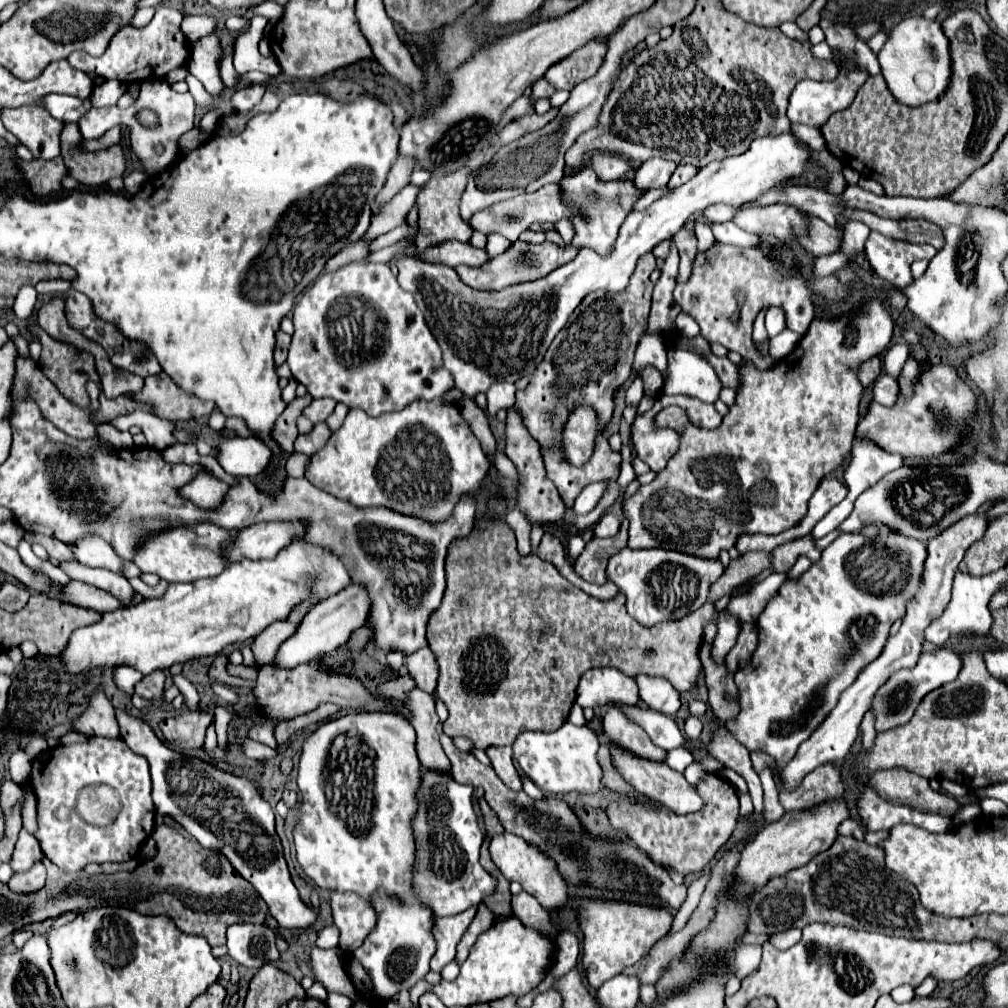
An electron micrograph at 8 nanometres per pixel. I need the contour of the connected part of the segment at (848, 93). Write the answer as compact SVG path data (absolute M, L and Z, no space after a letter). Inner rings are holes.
M840 62L838 64L838 76L830 82L816 82L816 80L800 80L790 96L790 106L788 106L788 118L796 124L806 124L812 128L822 128L826 124L826 120L838 112L844 110L852 104L858 88L870 78L868 72L858 70L854 66L848 66L848 62Z

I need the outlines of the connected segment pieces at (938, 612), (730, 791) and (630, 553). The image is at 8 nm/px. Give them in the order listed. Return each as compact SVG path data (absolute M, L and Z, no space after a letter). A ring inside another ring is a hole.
M988 502L984 506L980 506L974 514L964 516L962 520L958 520L956 524L948 526L944 532L940 532L938 536L930 538L926 542L926 560L924 560L924 572L922 572L922 580L920 580L920 590L916 592L916 596L912 600L908 600L906 604L906 616L904 622L900 626L900 630L888 638L888 644L884 648L884 652L872 662L868 664L860 676L856 678L856 682L842 694L838 706L830 712L830 716L826 718L826 722L822 722L822 726L818 726L818 730L798 748L798 754L782 768L782 784L786 788L794 788L798 786L798 782L816 766L832 762L832 760L842 760L850 746L854 744L856 736L858 736L858 726L864 718L864 712L868 710L878 686L882 686L882 682L886 682L886 678L890 674L894 674L900 668L912 668L918 662L918 656L922 654L922 644L924 644L924 630L942 616L946 604L950 602L950 590L952 590L952 580L954 580L954 572L960 564L960 560L964 558L966 550L984 536L986 526L988 526L988 516L986 512L994 506L994 502Z
M716 774L704 776L696 784L696 790L704 800L704 808L688 816L678 816L670 812L668 808L664 808L662 804L648 806L648 804L638 804L632 800L612 802L606 808L606 816L616 830L628 834L628 838L640 850L644 850L656 864L672 866L682 876L690 872L700 872L710 860L714 860L716 852L726 844L726 840L736 828L738 794L732 784L728 784L724 778Z
M624 548L608 560L606 576L618 590L626 596L628 614L642 626L656 626L660 622L682 620L694 610L698 610L706 598L708 588L720 578L720 560L704 560L674 550L650 548L650 550L630 550Z

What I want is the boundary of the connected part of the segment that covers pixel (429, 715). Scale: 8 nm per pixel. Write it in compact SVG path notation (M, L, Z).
M414 688L408 692L404 704L412 712L410 724L414 726L416 736L418 736L416 750L418 750L418 758L422 762L422 768L452 776L450 760L438 742L438 738L442 734L442 726L440 726L438 716L436 716L434 696L420 690L420 688Z

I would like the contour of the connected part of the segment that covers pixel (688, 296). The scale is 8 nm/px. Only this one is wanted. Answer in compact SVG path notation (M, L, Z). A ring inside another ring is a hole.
M716 242L706 254L698 254L690 282L676 284L674 288L674 300L686 314L690 314L698 322L700 336L704 336L708 342L718 342L728 350L738 352L744 360L754 362L758 370L770 370L774 362L760 362L760 352L752 342L752 322L756 314L762 308L780 306L786 310L788 328L804 334L814 320L814 306L810 302L810 296L812 292L800 278L784 278L782 274L778 274L774 264L768 262L760 250L748 250L746 254L746 250L720 242ZM736 290L744 290L746 298L744 304L736 306L736 310L740 310L740 322L738 326L732 326L730 316L736 312L732 296Z

